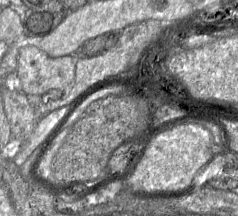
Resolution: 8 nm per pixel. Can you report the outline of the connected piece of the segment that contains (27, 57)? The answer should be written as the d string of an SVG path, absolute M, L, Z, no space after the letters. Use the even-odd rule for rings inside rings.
M26 45L18 49L16 73L22 92L26 95L44 95L51 90L70 88L75 78L76 52L61 57L50 57L41 49Z

